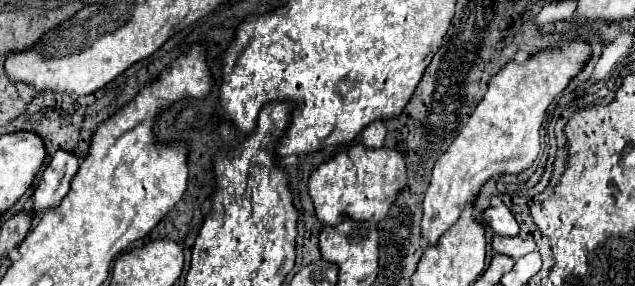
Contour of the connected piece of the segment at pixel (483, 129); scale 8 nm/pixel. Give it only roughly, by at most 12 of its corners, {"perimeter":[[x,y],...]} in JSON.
{"perimeter":[[565,41],[509,61],[435,161],[433,245],[483,183],[539,153],[549,103],[591,57]]}

